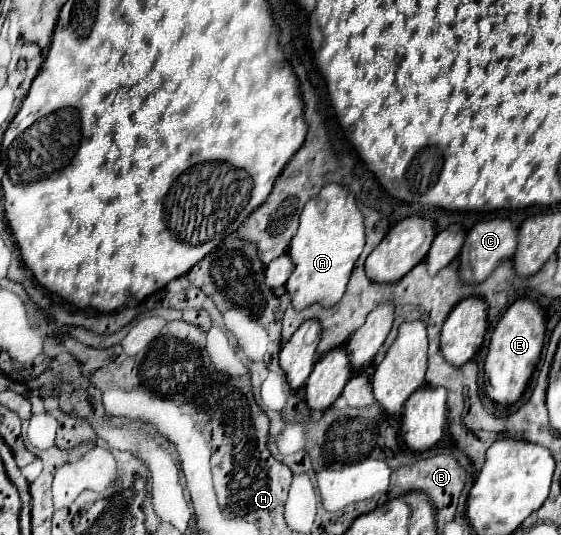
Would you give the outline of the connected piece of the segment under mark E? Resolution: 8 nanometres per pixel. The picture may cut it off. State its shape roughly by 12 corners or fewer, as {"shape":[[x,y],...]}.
{"shape":[[517,299],[497,321],[485,393],[515,403],[543,349],[543,309]]}

